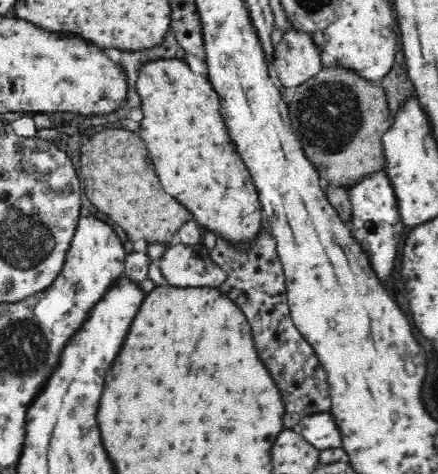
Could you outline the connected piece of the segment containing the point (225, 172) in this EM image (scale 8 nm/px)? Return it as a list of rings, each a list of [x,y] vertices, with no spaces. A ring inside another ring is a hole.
[[[161,58],[141,65],[135,88],[143,112],[139,133],[147,143],[149,159],[155,165],[165,191],[179,199],[179,203],[183,203],[187,209],[191,209],[193,219],[203,227],[204,232],[211,231],[217,237],[221,235],[233,240],[235,244],[255,239],[262,223],[262,207],[257,188],[241,154],[237,152],[235,141],[222,115],[219,94],[207,75],[194,73],[185,58]]]

